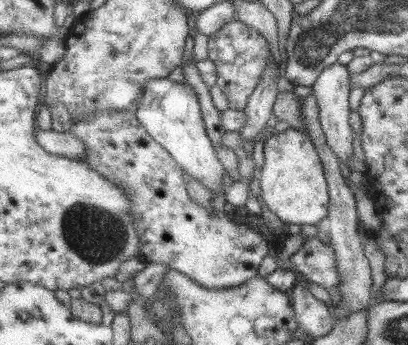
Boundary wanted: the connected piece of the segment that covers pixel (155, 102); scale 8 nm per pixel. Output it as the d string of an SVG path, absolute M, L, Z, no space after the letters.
M166 78L149 80L141 91L141 103L136 115L141 122L141 128L180 164L190 179L196 179L213 196L219 189L224 169L207 138L200 103L193 88L172 83Z

